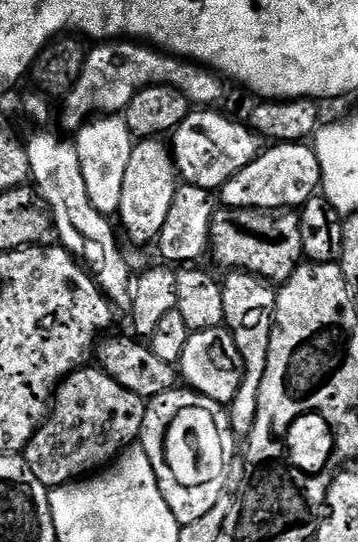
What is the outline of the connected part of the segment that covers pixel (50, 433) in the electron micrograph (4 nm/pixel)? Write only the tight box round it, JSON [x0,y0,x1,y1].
[22,368,145,488]

